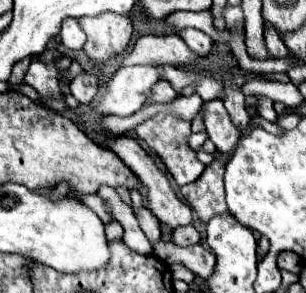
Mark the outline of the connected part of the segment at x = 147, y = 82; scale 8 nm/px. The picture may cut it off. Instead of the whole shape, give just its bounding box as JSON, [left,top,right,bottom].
[99,65,161,115]

